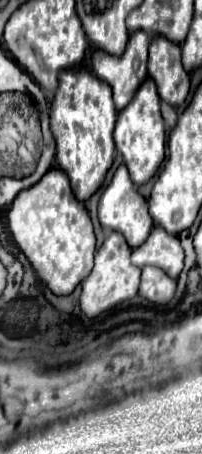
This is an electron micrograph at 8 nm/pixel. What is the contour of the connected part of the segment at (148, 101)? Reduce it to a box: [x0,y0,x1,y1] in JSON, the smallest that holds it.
[115,78,165,186]

